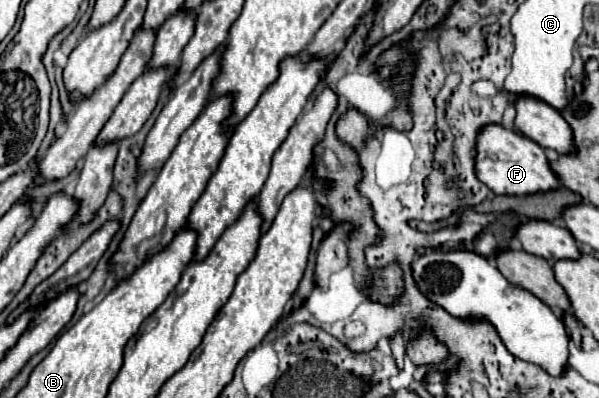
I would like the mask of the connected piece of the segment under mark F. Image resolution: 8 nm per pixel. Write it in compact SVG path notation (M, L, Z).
M496 123L484 125L478 131L474 173L496 195L528 195L558 187L558 179L548 167L548 157L544 155L542 147L514 129L506 129Z

